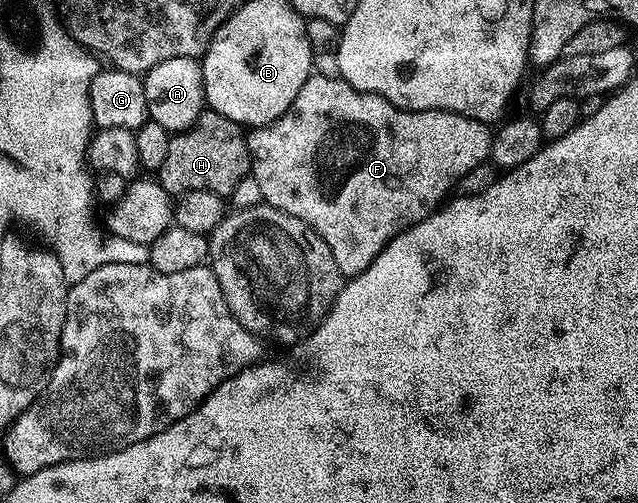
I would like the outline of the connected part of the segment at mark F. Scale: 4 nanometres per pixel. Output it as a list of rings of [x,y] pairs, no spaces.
[[[311,73],[310,78],[304,84],[304,88],[300,88],[300,92],[296,92],[296,100],[292,100],[292,104],[288,108],[288,112],[284,112],[284,116],[272,120],[266,126],[255,126],[246,135],[246,143],[250,149],[250,169],[260,186],[262,202],[274,209],[279,209],[280,212],[288,213],[289,216],[302,220],[304,224],[315,230],[320,239],[328,244],[328,249],[332,252],[333,259],[336,260],[336,265],[342,273],[343,279],[346,280],[355,278],[360,272],[364,272],[364,268],[368,268],[368,264],[372,264],[372,260],[376,260],[376,256],[380,256],[382,249],[396,235],[407,230],[409,226],[416,225],[422,218],[427,218],[428,215],[433,214],[443,199],[451,193],[449,190],[453,186],[454,188],[457,187],[462,178],[471,172],[472,168],[476,168],[477,165],[490,158],[491,141],[491,127],[475,118],[447,110],[402,110],[378,94],[366,94],[363,90],[352,88],[342,81],[341,77],[329,78],[316,73]]]

